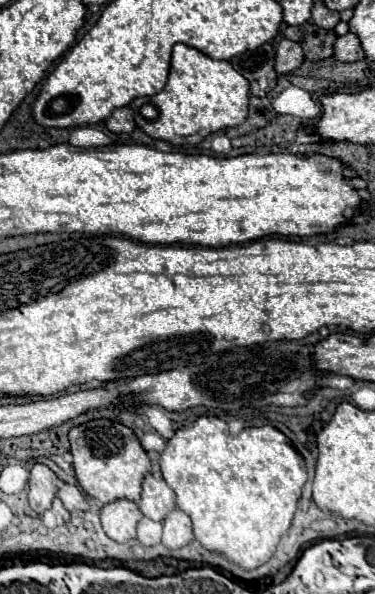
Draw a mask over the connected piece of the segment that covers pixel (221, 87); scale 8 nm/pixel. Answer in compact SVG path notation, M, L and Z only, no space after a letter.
M176 44L164 90L154 96L136 98L130 108L134 110L136 124L148 136L172 144L196 144L216 130L240 126L248 116L248 98L250 84L230 62L214 60L192 46Z

